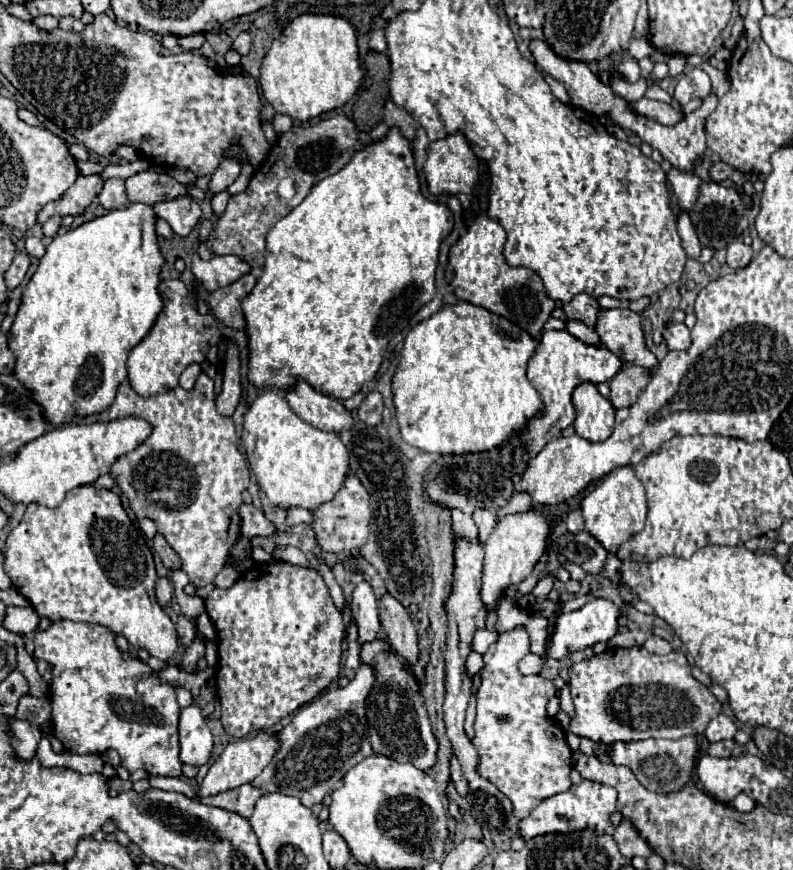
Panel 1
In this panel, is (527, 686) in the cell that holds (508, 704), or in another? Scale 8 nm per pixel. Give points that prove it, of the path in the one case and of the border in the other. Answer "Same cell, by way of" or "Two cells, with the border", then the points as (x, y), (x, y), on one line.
Same cell, by way of (517, 697)

